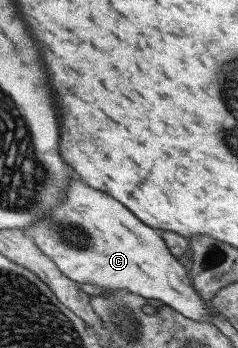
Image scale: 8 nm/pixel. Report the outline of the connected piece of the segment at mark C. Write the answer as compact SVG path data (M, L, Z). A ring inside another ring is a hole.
M71 182L67 194L69 196L65 198L65 204L57 208L51 218L41 220L27 230L37 248L57 265L57 269L64 276L77 284L124 291L145 300L158 300L184 318L199 322L209 321L211 314L216 311L211 304L205 304L201 300L201 296L192 286L192 281L187 278L183 266L169 252L157 229L145 226L138 218L133 218L133 214L129 214L129 210L125 210L117 200L101 194L99 190L83 186L81 182Z

